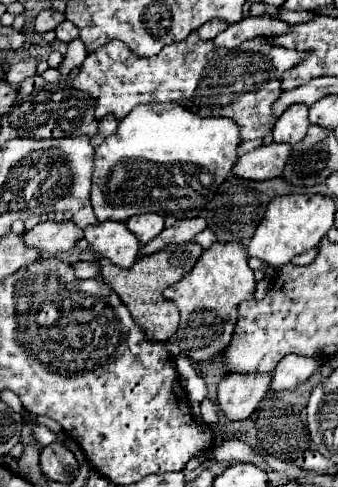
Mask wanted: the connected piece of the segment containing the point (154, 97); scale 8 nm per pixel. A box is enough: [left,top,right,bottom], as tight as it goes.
[69,33,307,139]

